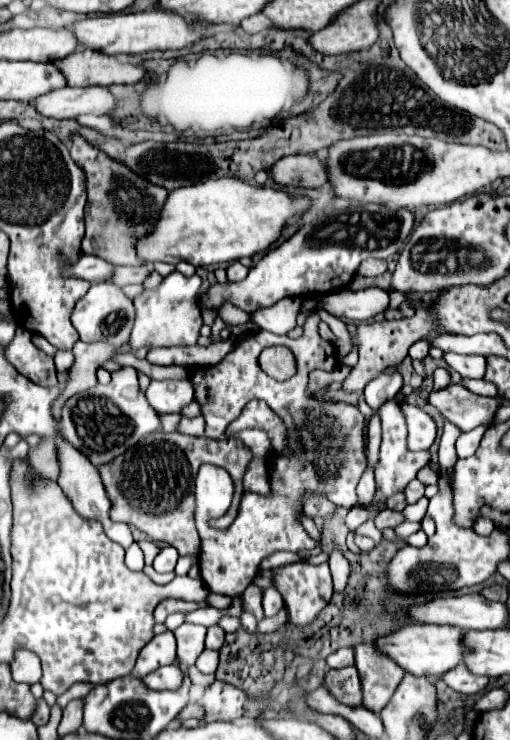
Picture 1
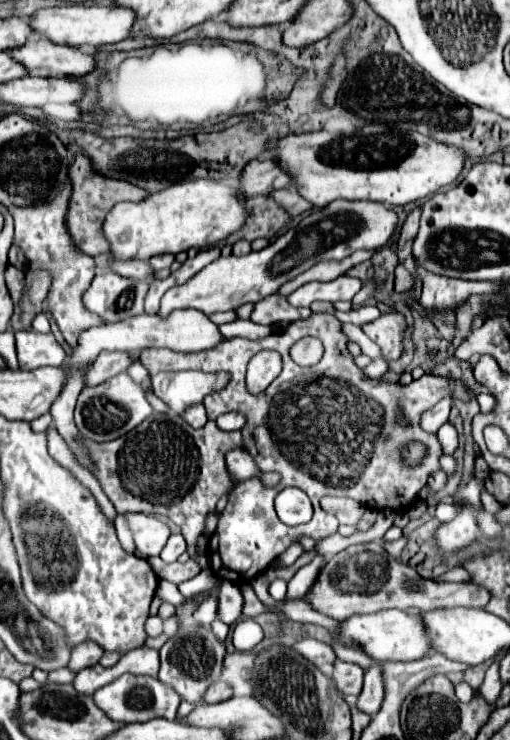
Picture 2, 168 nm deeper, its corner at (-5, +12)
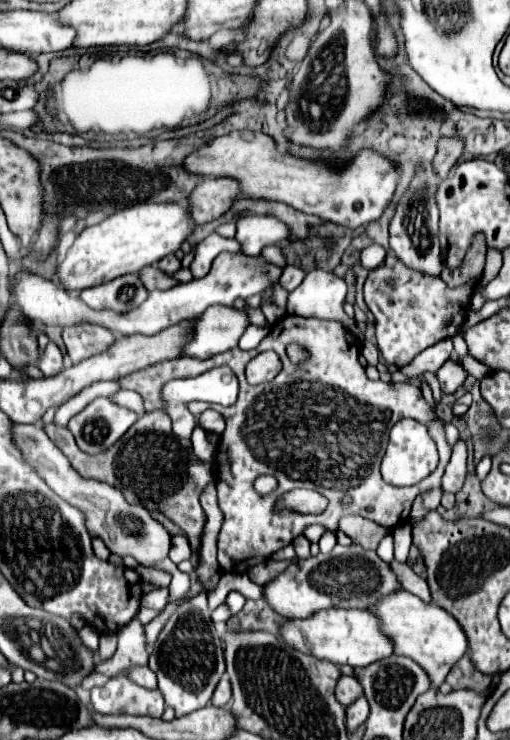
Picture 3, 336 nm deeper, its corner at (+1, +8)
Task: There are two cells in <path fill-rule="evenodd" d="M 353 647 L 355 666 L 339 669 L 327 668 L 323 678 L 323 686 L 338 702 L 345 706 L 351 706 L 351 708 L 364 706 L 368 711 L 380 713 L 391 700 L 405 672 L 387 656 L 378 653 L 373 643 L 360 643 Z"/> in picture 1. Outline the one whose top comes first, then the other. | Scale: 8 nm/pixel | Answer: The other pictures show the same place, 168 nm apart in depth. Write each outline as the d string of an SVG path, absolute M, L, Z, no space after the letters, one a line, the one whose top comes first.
M360 643L353 647L361 682L361 706L380 713L391 700L405 672L387 656L378 653L373 643Z
M355 666L339 669L327 668L323 686L345 706L356 708L362 704L360 676Z

